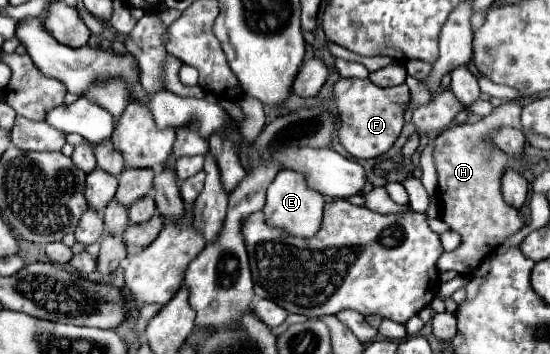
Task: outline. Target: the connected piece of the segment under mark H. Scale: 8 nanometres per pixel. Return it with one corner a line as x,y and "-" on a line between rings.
512,100
496,108
492,116
486,116
476,124
452,126
440,132
440,136
434,140
440,220
448,224
450,230
462,236
460,248
438,258
438,270
454,270
458,274
470,276
480,268
480,262
488,258
488,254
492,254
504,240
508,240
520,228
524,228
526,216
520,210
508,206
502,198
500,182
508,164
508,156
492,140
492,130
524,130
520,122
520,110
522,108

